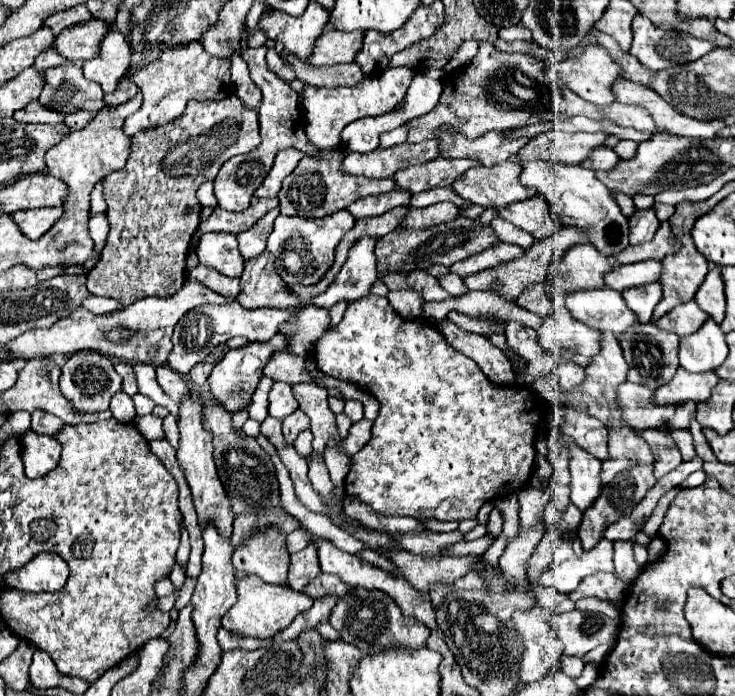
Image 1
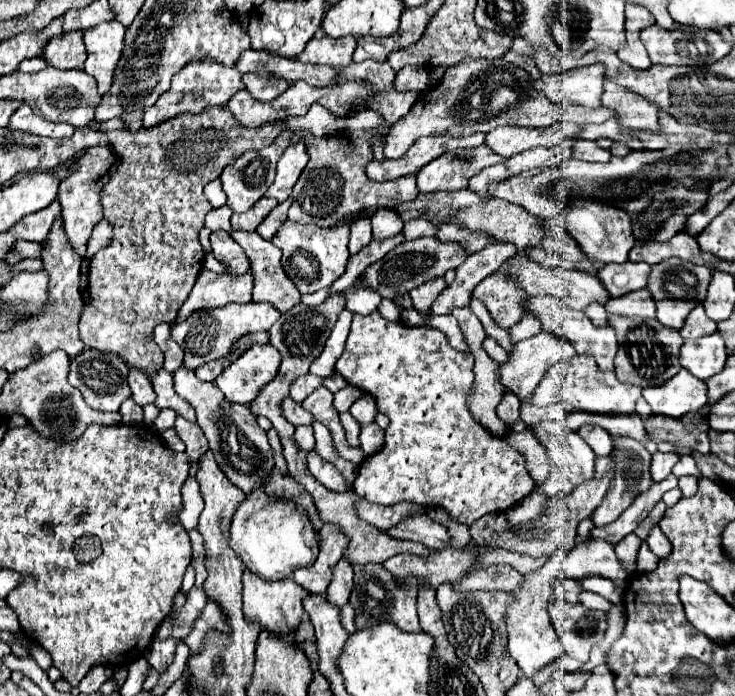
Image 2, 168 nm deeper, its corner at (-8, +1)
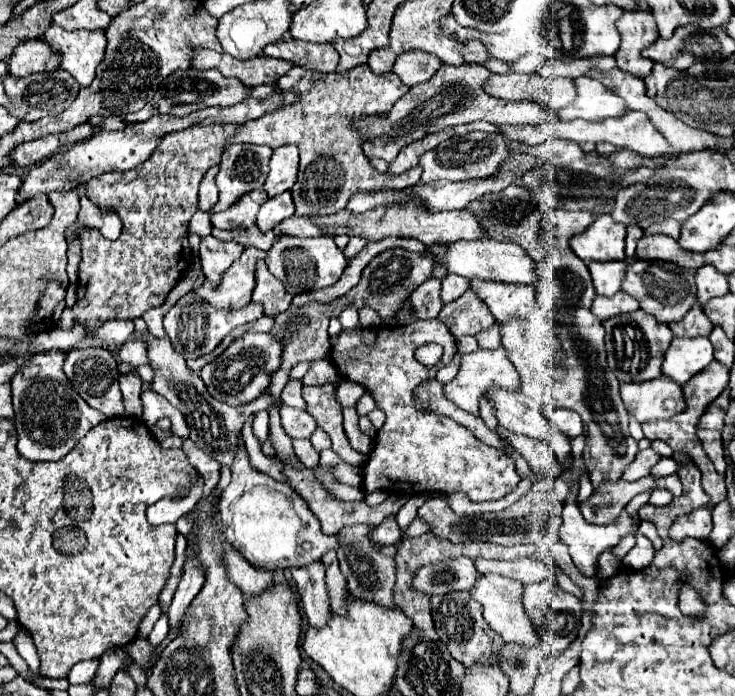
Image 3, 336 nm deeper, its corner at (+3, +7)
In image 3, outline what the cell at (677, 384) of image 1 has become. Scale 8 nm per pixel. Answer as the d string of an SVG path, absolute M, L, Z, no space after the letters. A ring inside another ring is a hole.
M666 376L650 382L622 382L620 396L628 416L636 418L640 424L648 420L666 420L684 410L680 386L672 384L672 380L666 380Z

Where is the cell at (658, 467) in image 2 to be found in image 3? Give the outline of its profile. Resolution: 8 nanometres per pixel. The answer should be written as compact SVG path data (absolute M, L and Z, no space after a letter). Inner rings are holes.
M648 448L648 450L640 450L640 452L636 454L634 462L624 470L622 478L624 478L624 480L630 480L630 482L640 480L640 478L644 478L644 476L650 474L650 468L652 468L658 460L660 460L660 456L658 456L652 448Z

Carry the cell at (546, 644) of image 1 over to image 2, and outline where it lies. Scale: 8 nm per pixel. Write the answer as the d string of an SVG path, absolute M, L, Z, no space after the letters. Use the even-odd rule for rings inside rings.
M549 558L539 570L525 574L525 584L515 592L515 604L507 608L507 648L527 678L565 654L547 614L549 602L553 600L553 582L553 558Z

